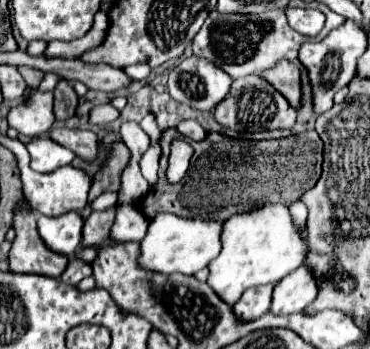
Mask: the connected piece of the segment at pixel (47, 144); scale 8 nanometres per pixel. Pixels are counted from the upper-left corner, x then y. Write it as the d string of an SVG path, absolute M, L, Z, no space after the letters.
M38 137L26 143L26 149L30 153L30 167L38 173L50 173L58 167L70 165L74 159L74 153L70 153L66 147L58 145L50 137Z

